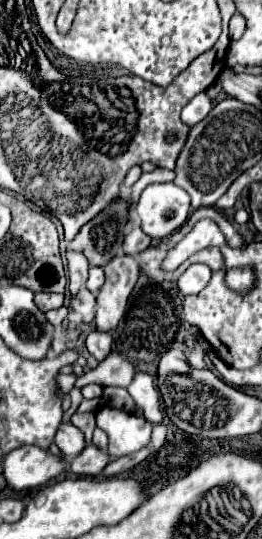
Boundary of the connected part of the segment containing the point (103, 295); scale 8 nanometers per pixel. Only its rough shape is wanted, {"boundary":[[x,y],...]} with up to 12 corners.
{"boundary":[[137,257],[105,267],[97,293],[97,329],[111,331],[139,277]]}

